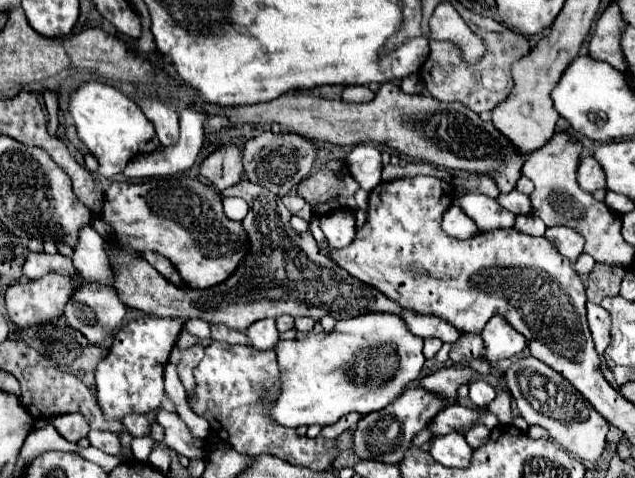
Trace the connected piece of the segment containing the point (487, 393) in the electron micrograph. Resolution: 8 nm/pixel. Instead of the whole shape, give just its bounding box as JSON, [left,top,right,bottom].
[470,379,496,407]

